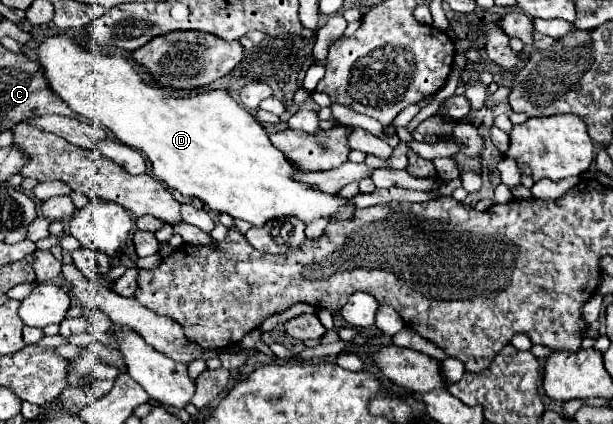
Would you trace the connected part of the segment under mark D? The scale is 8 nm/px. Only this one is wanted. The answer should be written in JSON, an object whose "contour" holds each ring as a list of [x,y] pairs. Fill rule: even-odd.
{"contour":[[[50,36],[46,38],[40,48],[38,48],[38,58],[40,58],[40,64],[44,66],[46,70],[46,76],[48,76],[48,84],[50,88],[74,110],[74,112],[80,116],[87,118],[90,123],[98,124],[100,126],[106,126],[108,130],[114,132],[114,136],[124,142],[126,146],[134,148],[134,150],[140,150],[150,162],[152,162],[152,174],[162,180],[168,188],[172,190],[178,190],[182,196],[190,196],[190,198],[200,198],[214,214],[230,214],[232,218],[240,218],[240,220],[246,220],[250,222],[252,226],[262,226],[266,224],[268,220],[272,218],[284,218],[284,216],[294,216],[298,220],[302,220],[304,224],[310,224],[314,220],[320,220],[320,218],[326,218],[328,222],[336,222],[336,220],[352,220],[354,212],[356,212],[356,206],[350,198],[344,198],[340,194],[326,194],[322,192],[320,188],[312,188],[308,184],[302,184],[298,180],[294,180],[296,174],[300,174],[298,166],[292,162],[292,160],[286,160],[286,156],[274,148],[274,144],[270,142],[270,136],[268,136],[268,130],[248,112],[244,110],[226,90],[210,90],[206,94],[199,93],[197,95],[189,95],[187,98],[174,98],[174,96],[166,96],[162,92],[162,88],[157,88],[157,86],[152,86],[151,84],[146,83],[143,78],[140,78],[138,72],[134,72],[134,68],[138,68],[130,58],[125,54],[125,51],[113,49],[113,48],[98,48],[94,44],[89,44],[89,50],[84,50],[80,48],[78,44],[74,44],[68,36]]]}

